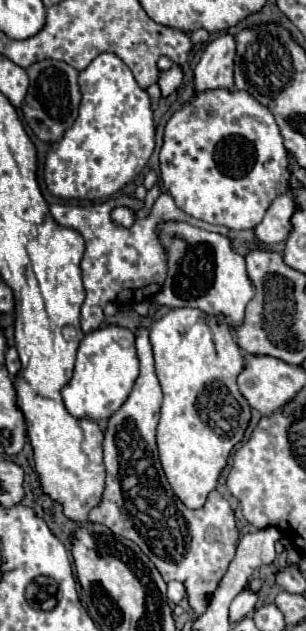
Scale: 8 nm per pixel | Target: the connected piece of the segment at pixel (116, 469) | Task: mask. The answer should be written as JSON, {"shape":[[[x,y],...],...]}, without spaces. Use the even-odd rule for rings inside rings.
{"shape":[[[138,327],[134,331],[136,335],[136,355],[140,361],[140,375],[134,383],[132,393],[128,395],[126,403],[108,419],[108,427],[104,433],[104,465],[106,465],[106,487],[102,493],[102,501],[98,507],[94,507],[88,515],[92,523],[106,525],[116,535],[122,535],[126,539],[132,539],[144,555],[156,565],[156,569],[162,573],[164,581],[182,581],[188,589],[188,601],[196,615],[202,615],[206,611],[206,597],[214,593],[220,579],[224,577],[230,561],[236,553],[236,519],[234,511],[230,509],[228,501],[218,493],[210,491],[210,497],[206,499],[204,507],[200,509],[188,509],[170,489],[162,465],[158,461],[158,449],[156,449],[156,425],[160,417],[160,403],[162,403],[162,391],[160,383],[154,373],[154,357],[152,357],[152,345],[148,341],[148,329]]]}

